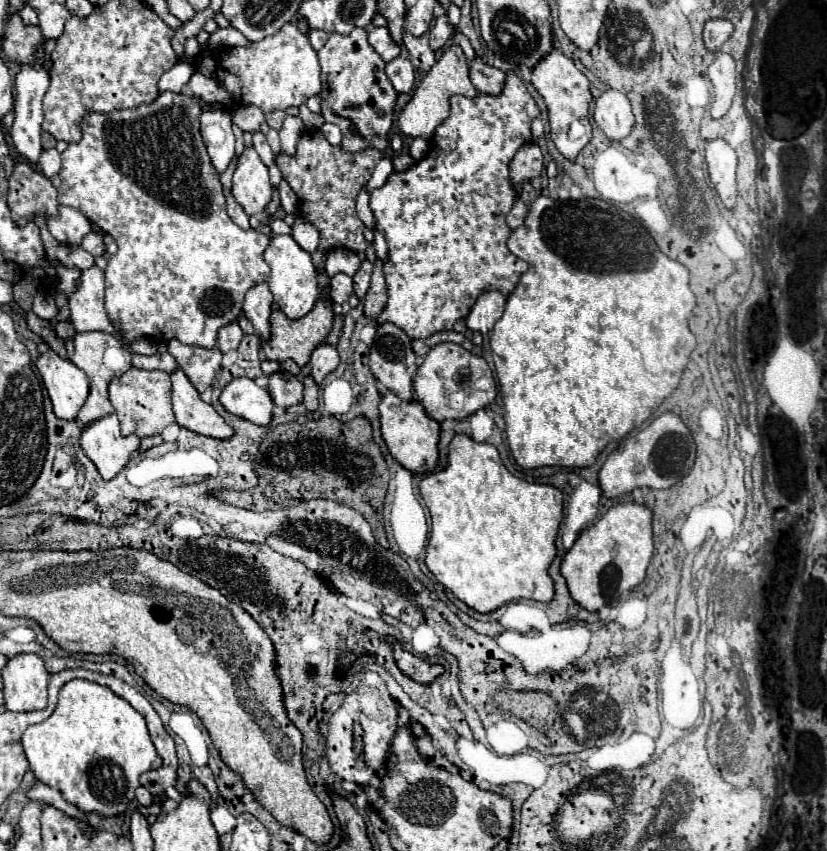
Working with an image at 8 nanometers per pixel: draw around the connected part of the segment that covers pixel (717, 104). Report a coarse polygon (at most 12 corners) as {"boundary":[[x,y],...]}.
{"boundary":[[717,53],[707,75],[715,87],[711,117],[729,111],[735,81],[735,59]]}

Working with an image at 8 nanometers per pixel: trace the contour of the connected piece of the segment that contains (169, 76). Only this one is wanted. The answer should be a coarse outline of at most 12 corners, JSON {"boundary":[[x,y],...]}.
{"boundary":[[177,61],[157,83],[159,91],[181,93],[195,67]]}

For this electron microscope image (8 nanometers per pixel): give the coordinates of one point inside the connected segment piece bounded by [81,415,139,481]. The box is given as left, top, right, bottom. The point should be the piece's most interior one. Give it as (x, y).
(102, 442)

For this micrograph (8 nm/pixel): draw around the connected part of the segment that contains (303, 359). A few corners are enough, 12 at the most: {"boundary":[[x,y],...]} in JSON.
{"boundary":[[325,295],[305,317],[271,313],[269,361],[309,361],[333,327]]}

